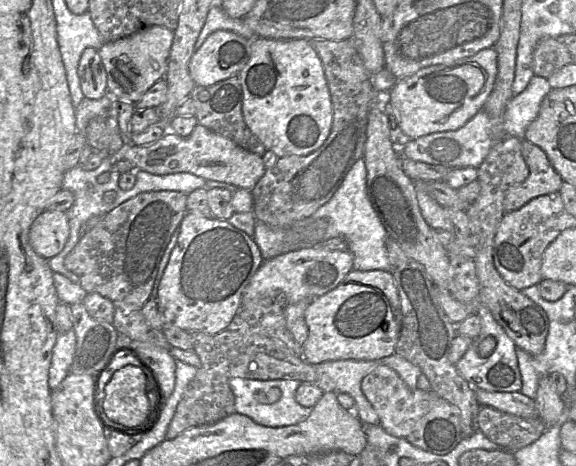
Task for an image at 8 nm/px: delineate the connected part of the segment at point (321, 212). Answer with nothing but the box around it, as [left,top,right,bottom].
[296,157,390,271]

